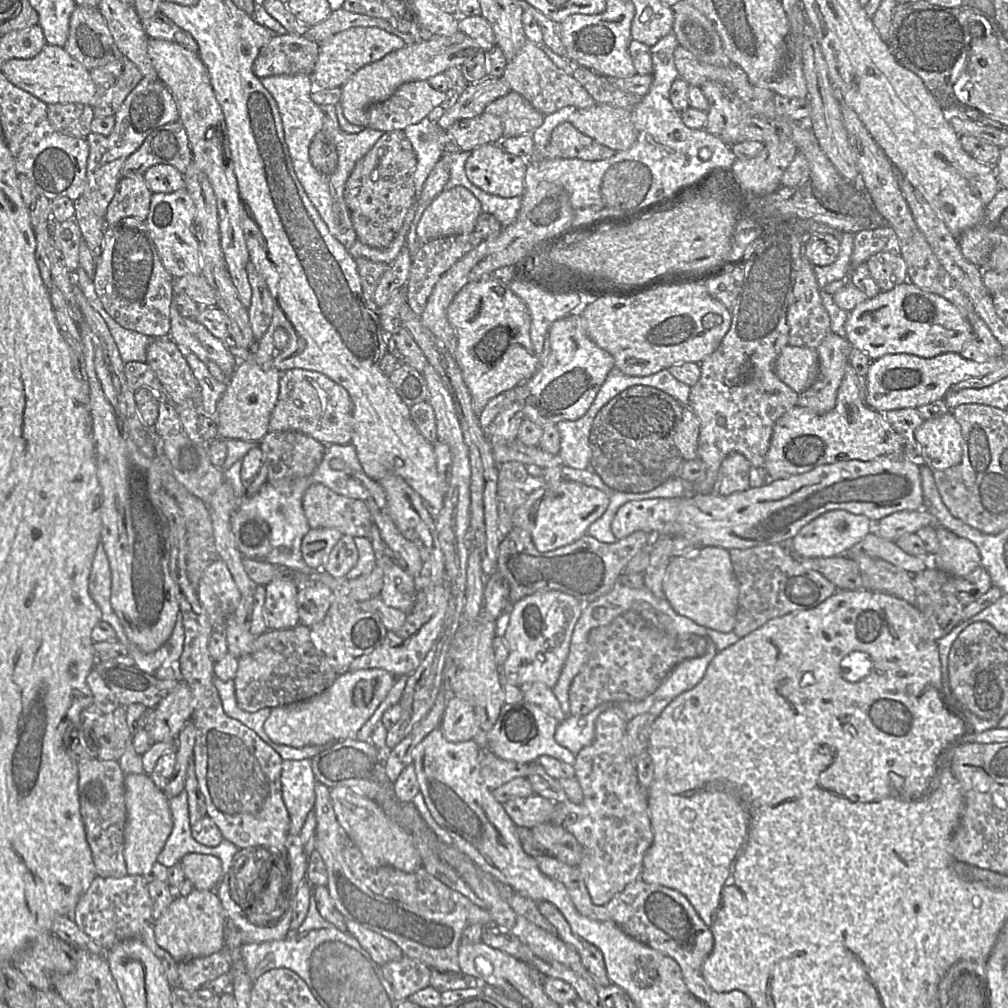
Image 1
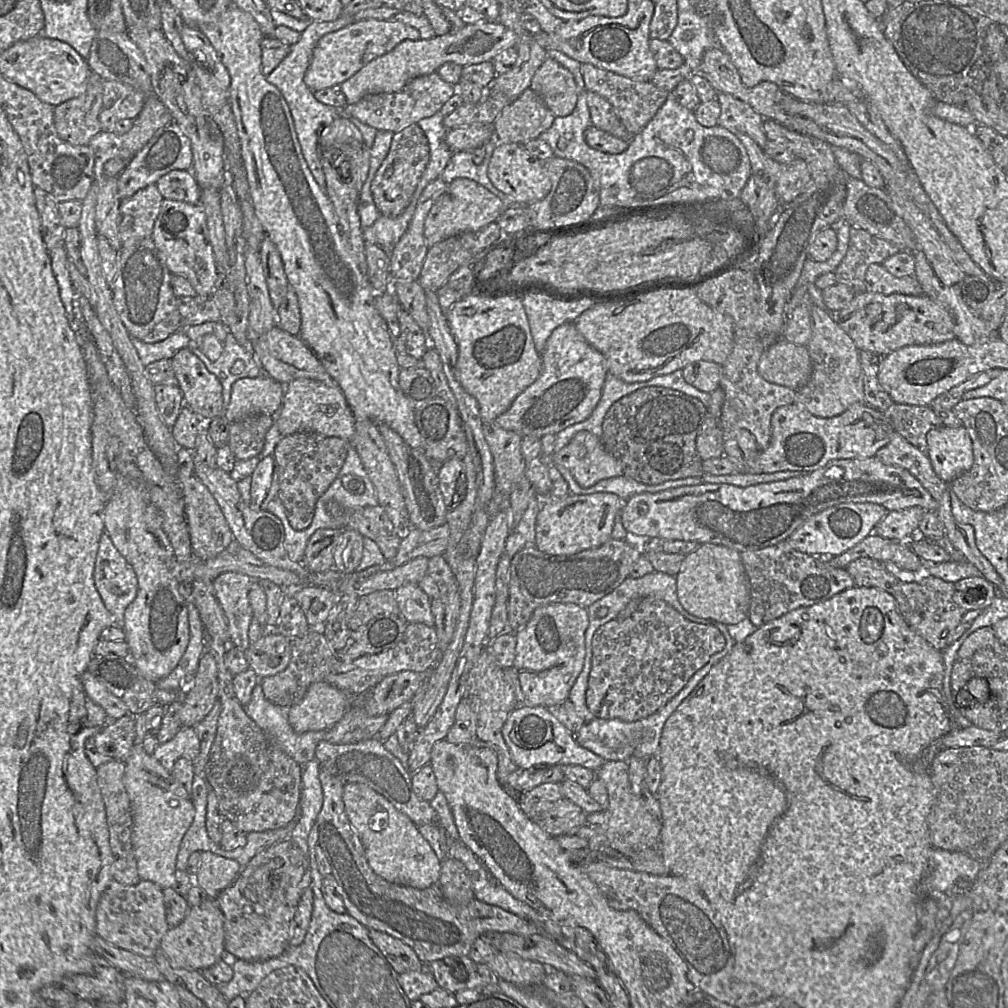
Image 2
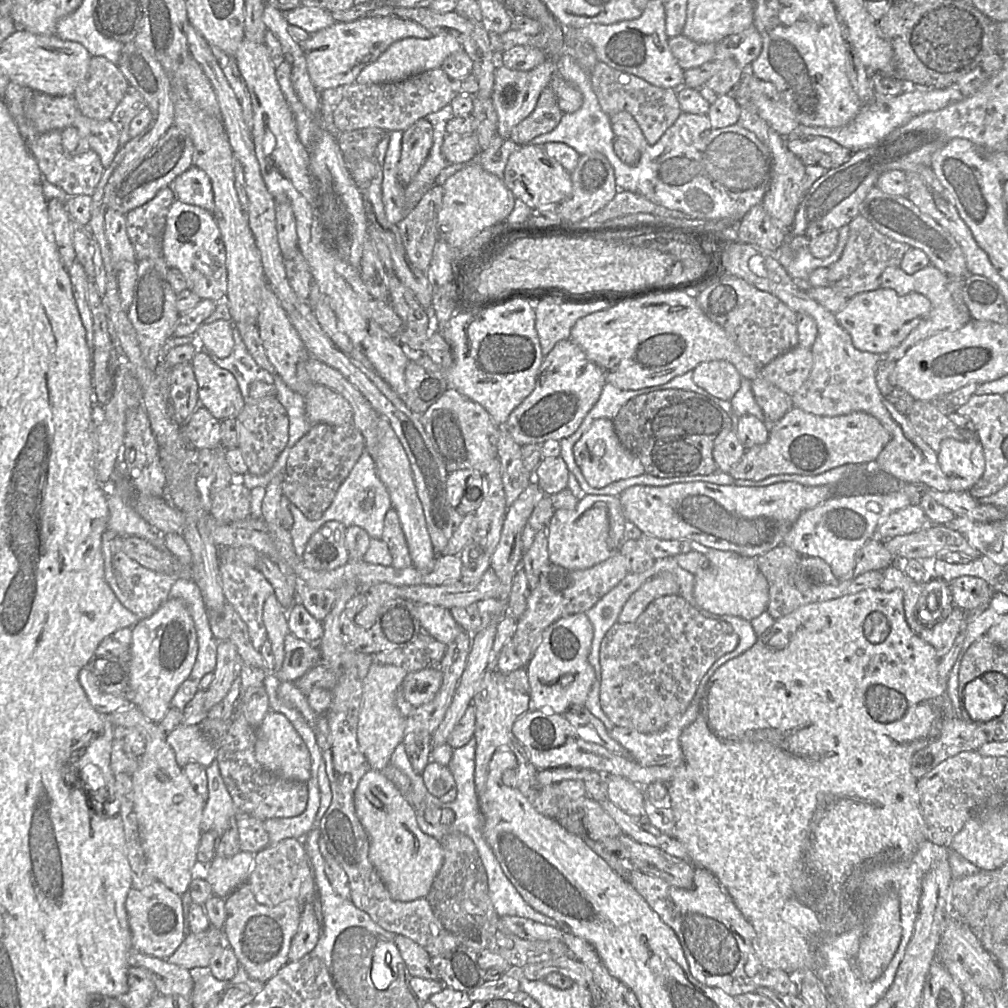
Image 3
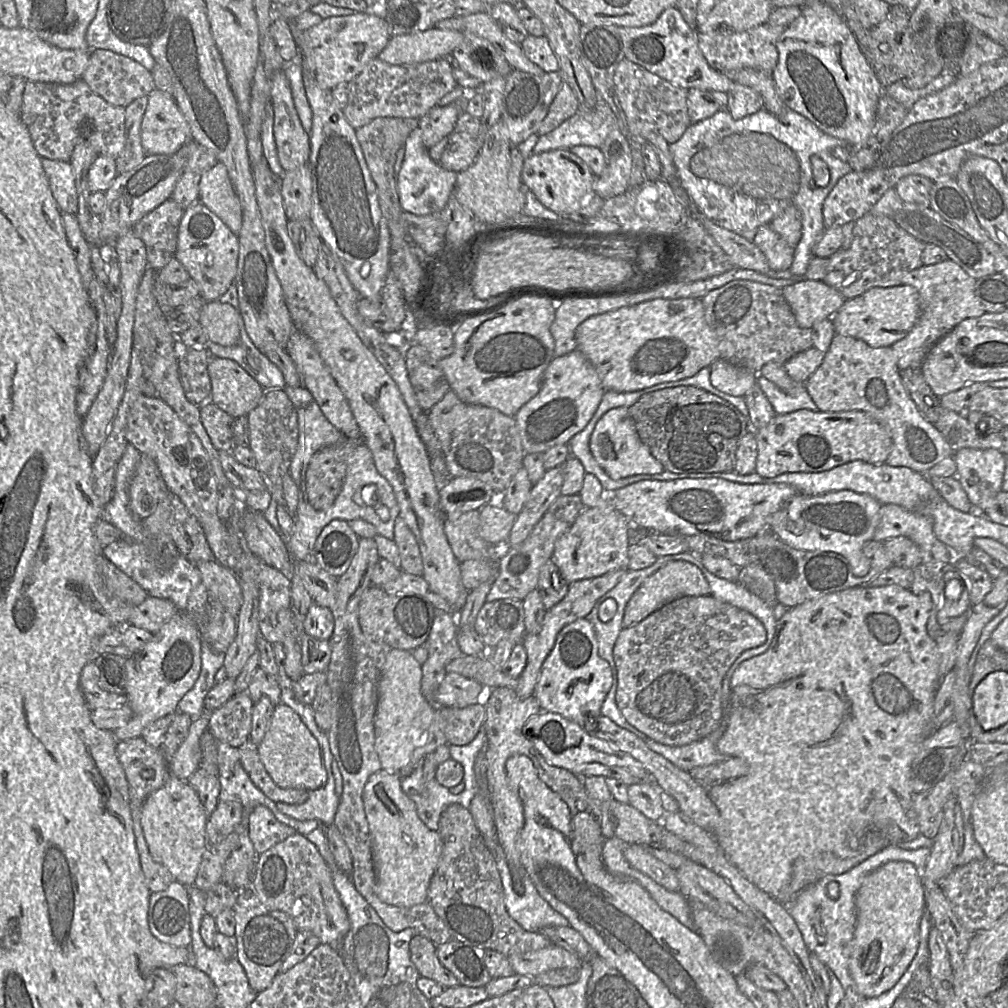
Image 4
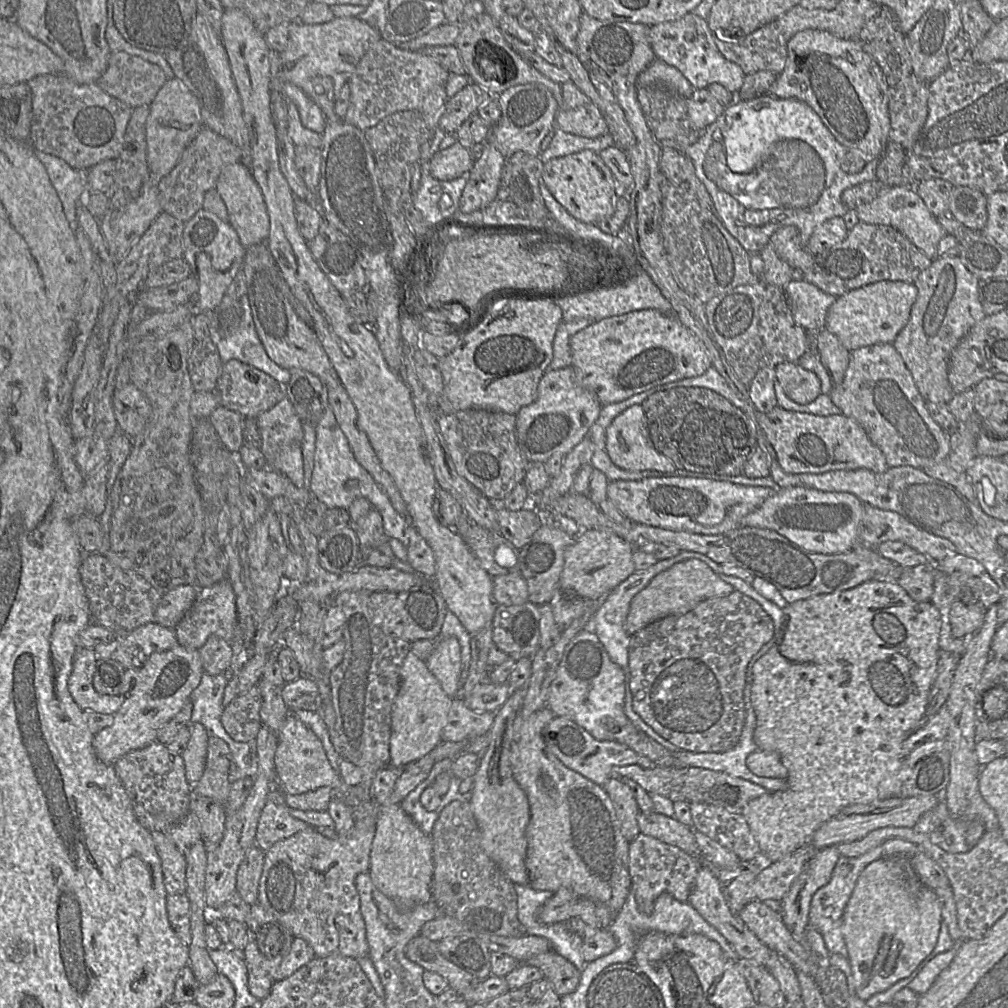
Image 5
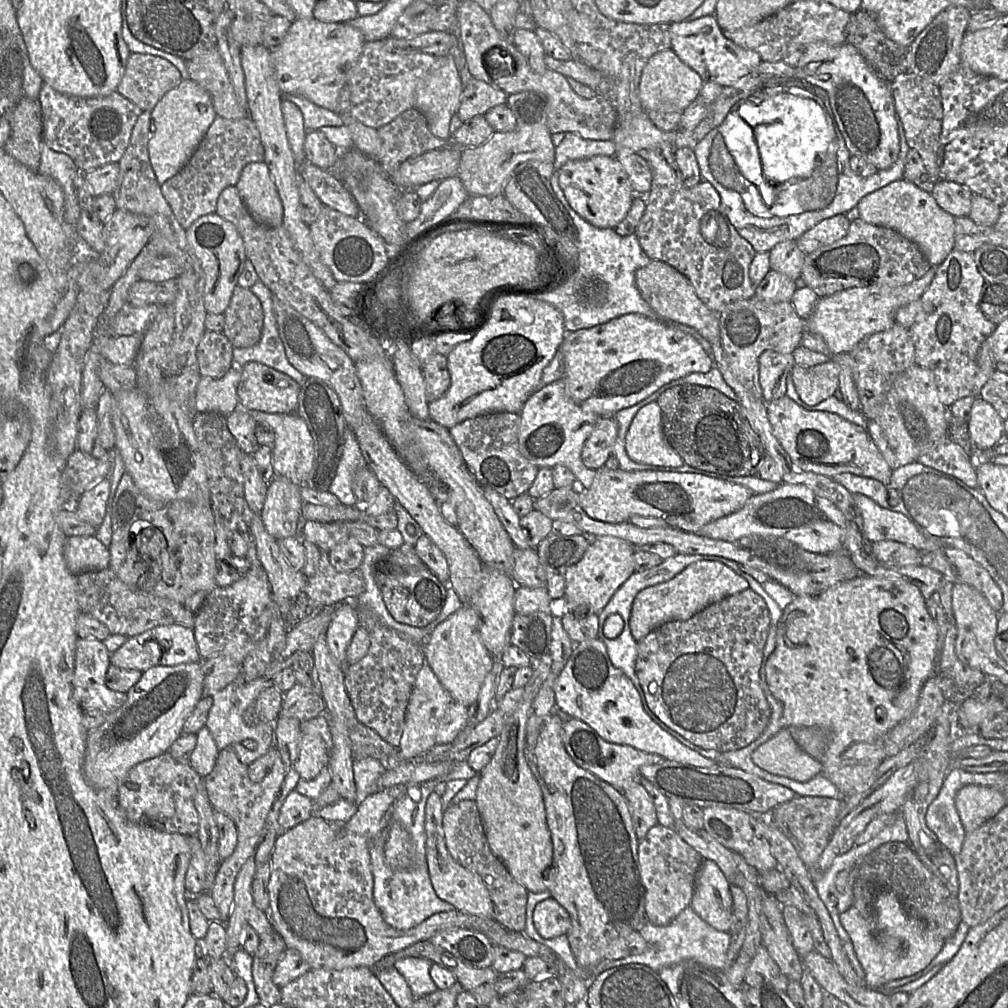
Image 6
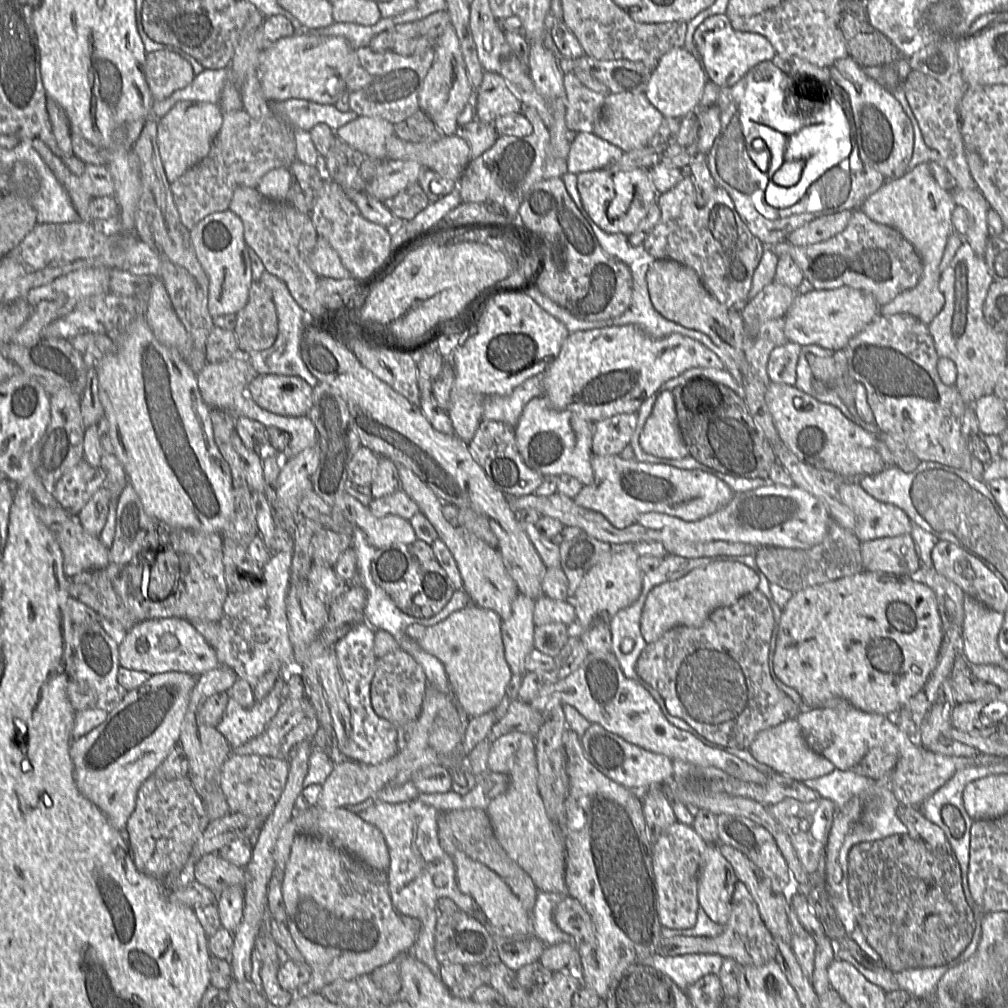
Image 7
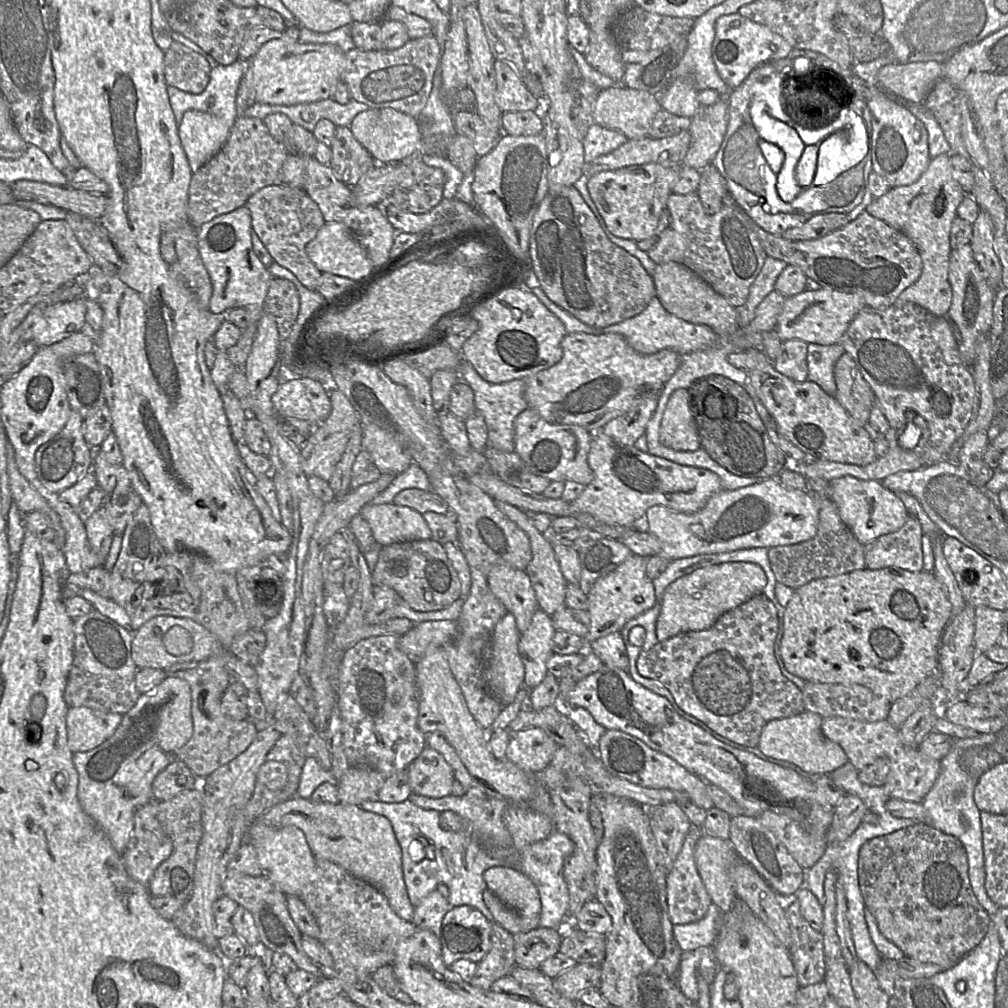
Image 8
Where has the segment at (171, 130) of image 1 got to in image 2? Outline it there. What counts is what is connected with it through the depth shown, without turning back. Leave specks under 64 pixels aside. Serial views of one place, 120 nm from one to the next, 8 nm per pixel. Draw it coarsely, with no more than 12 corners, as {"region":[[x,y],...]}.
{"region":[[173,121],[117,177],[120,199],[174,170],[189,171],[190,140]]}

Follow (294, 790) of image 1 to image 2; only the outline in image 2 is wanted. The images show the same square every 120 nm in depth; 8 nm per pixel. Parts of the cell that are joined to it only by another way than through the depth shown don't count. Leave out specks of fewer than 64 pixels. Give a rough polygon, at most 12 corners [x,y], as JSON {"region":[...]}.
{"region":[[315,757],[301,765],[301,797],[290,838],[308,855],[323,805]]}

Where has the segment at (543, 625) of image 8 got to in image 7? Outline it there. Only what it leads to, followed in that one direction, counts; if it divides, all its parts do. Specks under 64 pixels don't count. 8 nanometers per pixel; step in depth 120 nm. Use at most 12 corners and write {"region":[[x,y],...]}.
{"region":[[519,593],[501,624],[512,674],[527,672],[535,600]]}

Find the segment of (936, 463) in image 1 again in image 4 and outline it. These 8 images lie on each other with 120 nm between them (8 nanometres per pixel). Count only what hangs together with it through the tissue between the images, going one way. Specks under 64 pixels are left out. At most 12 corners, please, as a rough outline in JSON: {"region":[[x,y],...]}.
{"region":[[996,449],[953,452],[956,477],[974,509],[1002,491]]}

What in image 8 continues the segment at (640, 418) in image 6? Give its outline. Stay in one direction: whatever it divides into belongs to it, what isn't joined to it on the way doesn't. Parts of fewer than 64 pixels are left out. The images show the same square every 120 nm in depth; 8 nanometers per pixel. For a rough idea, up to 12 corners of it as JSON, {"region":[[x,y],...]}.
{"region":[[686,389],[671,394],[659,441],[676,451],[700,448]]}

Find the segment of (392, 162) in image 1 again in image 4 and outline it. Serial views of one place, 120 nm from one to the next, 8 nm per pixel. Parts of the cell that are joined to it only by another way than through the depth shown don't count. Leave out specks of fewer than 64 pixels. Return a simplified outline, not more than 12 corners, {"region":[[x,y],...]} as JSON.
{"region":[[464,100],[436,105],[419,119],[428,150],[454,132]]}

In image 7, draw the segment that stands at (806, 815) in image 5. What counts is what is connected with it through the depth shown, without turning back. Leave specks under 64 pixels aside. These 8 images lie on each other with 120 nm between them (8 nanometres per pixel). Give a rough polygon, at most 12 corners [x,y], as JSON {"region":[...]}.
{"region":[[861,571],[794,593],[771,674],[803,709],[891,717],[943,639],[931,588]]}

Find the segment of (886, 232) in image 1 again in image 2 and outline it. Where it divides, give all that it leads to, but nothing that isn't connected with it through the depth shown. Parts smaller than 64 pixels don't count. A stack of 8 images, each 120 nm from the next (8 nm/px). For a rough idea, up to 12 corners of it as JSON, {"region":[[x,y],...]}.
{"region":[[859,227],[834,271],[837,282],[865,293],[868,267],[902,251]]}

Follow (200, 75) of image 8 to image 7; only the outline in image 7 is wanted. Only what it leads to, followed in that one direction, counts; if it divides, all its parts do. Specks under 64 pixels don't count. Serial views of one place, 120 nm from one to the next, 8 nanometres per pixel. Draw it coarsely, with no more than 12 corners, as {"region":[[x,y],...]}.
{"region":[[147,53],[144,76],[154,102],[196,75],[178,53]]}

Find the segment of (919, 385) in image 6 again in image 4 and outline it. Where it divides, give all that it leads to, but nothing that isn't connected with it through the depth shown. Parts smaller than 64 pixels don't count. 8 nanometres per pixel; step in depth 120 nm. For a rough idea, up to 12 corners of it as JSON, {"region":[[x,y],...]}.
{"region":[[835,334],[805,389],[821,412],[890,432],[885,464],[953,451],[907,393],[891,346]]}

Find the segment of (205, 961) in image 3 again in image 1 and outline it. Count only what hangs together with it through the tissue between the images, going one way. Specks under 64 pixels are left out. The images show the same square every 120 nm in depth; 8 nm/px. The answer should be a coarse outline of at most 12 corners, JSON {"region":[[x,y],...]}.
{"region":[[215,890],[176,895],[154,921],[177,962],[225,949]]}

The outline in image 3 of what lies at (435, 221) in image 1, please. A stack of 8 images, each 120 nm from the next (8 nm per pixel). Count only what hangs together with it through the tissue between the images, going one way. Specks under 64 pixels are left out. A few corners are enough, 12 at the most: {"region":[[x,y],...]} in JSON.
{"region":[[469,164],[442,185],[438,239],[460,248],[504,223],[516,198]]}

